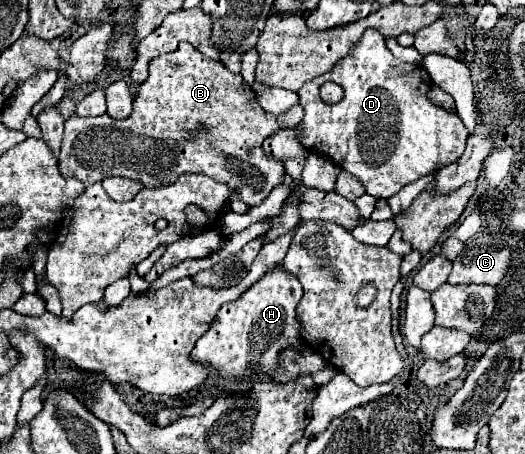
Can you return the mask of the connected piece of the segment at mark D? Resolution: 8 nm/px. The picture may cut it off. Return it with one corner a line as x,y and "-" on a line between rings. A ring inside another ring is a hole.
368,28
330,72
298,90
300,106
304,108
298,140
306,150
326,154
342,170
360,178
370,196
390,198
402,186
422,174
436,172
464,152
468,130
456,112
438,110
428,102
430,84
430,76
422,66
394,58
384,44
384,36
-
324,82
342,86
344,98
338,104
322,102
320,86

